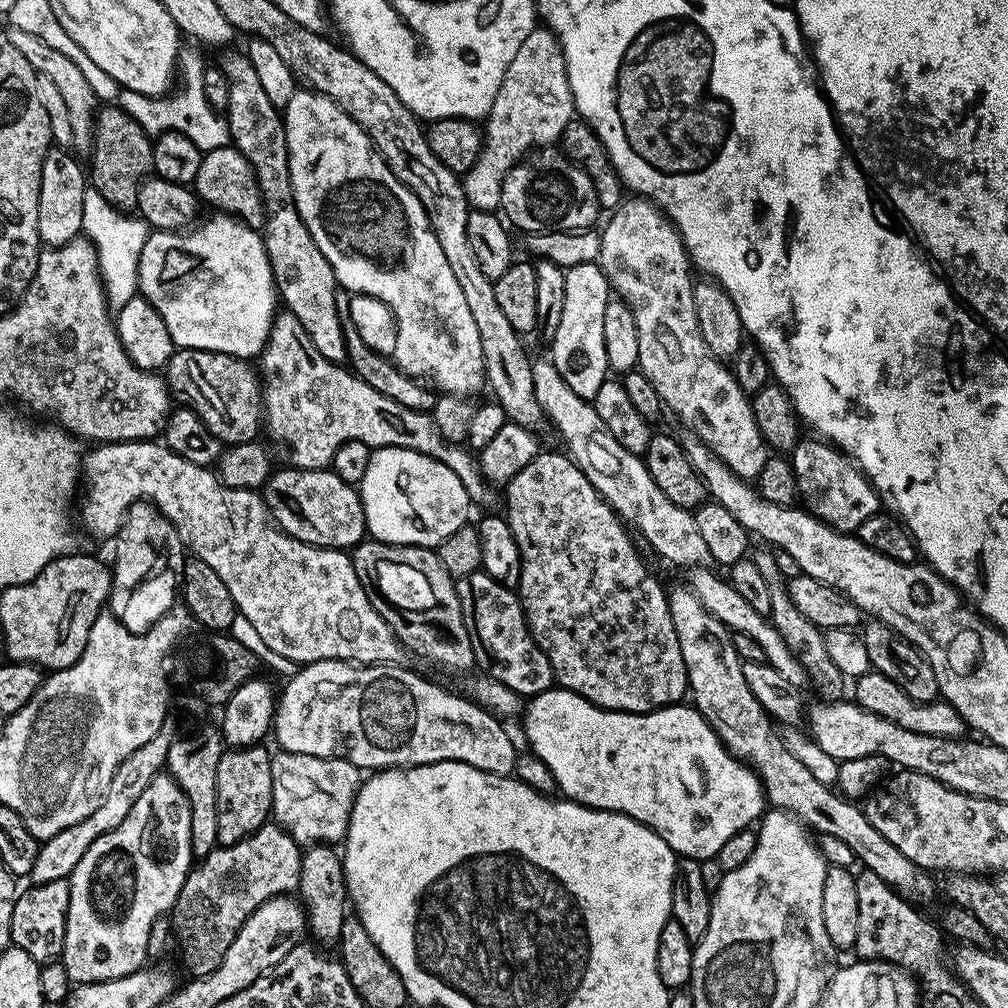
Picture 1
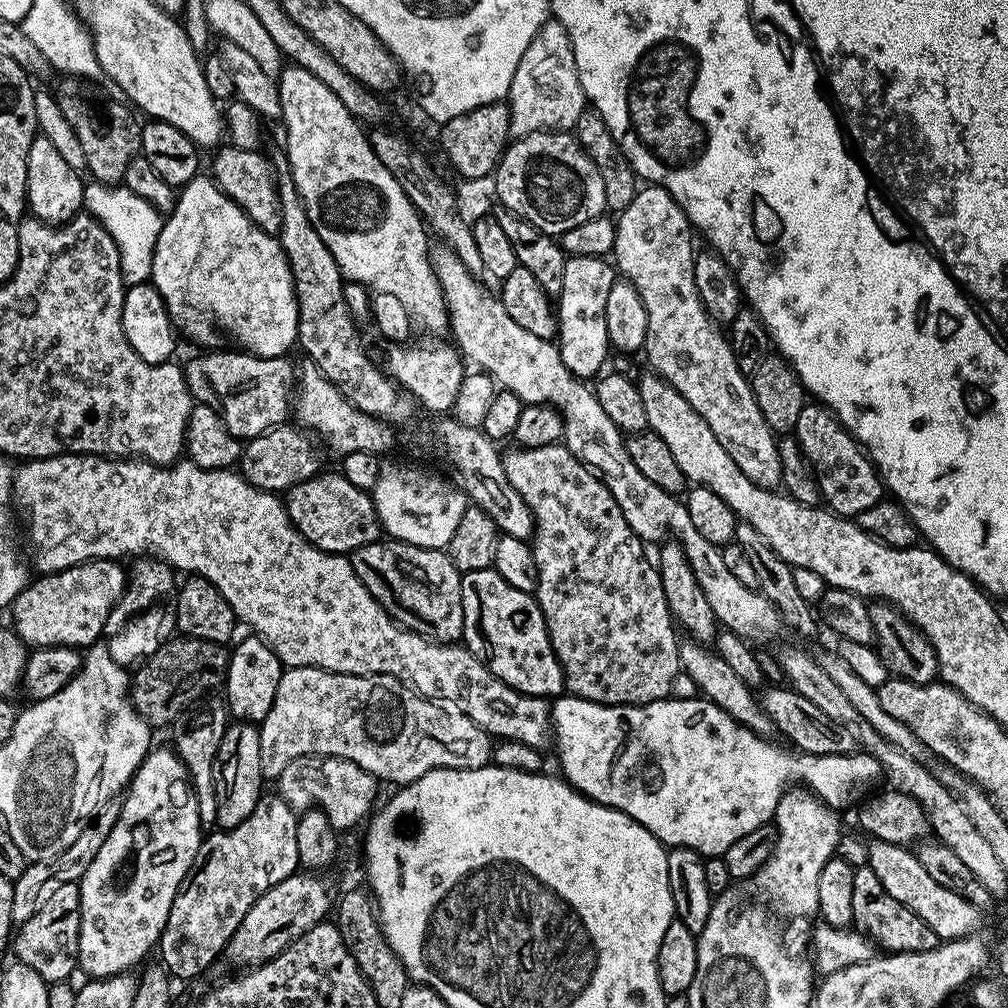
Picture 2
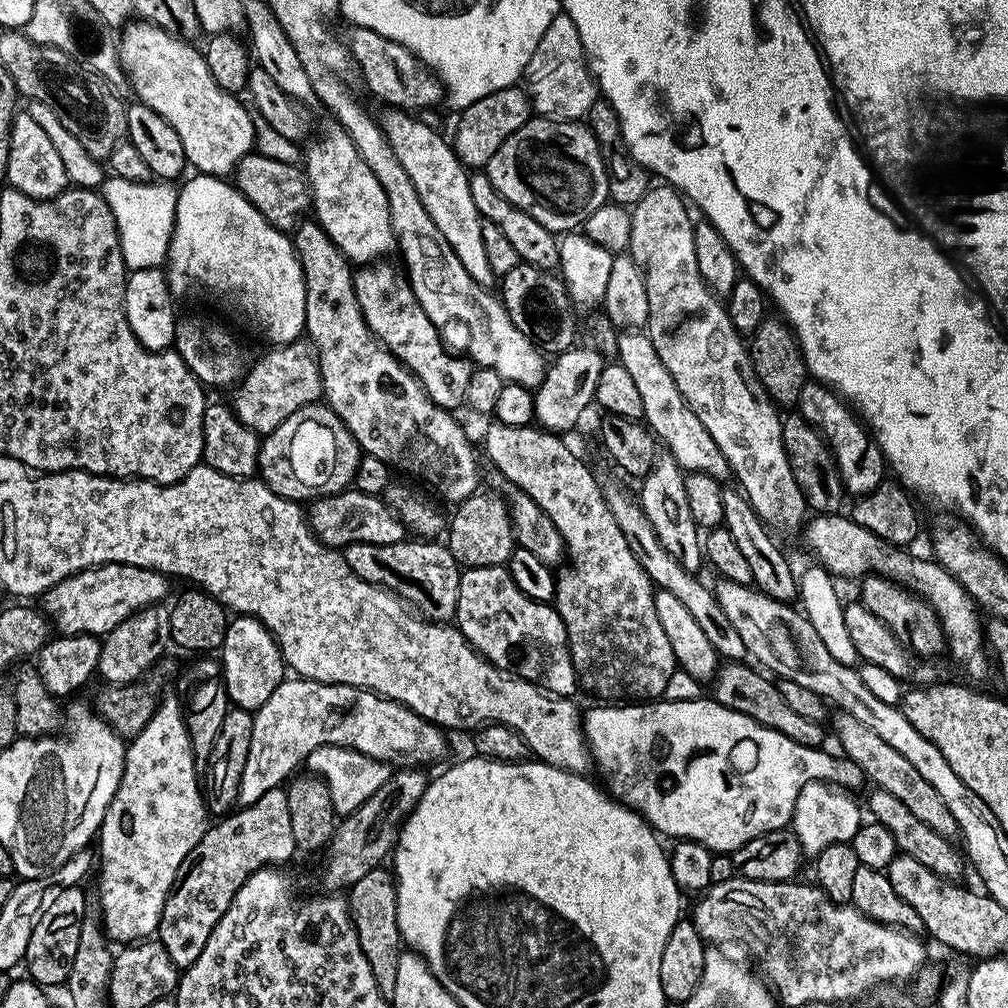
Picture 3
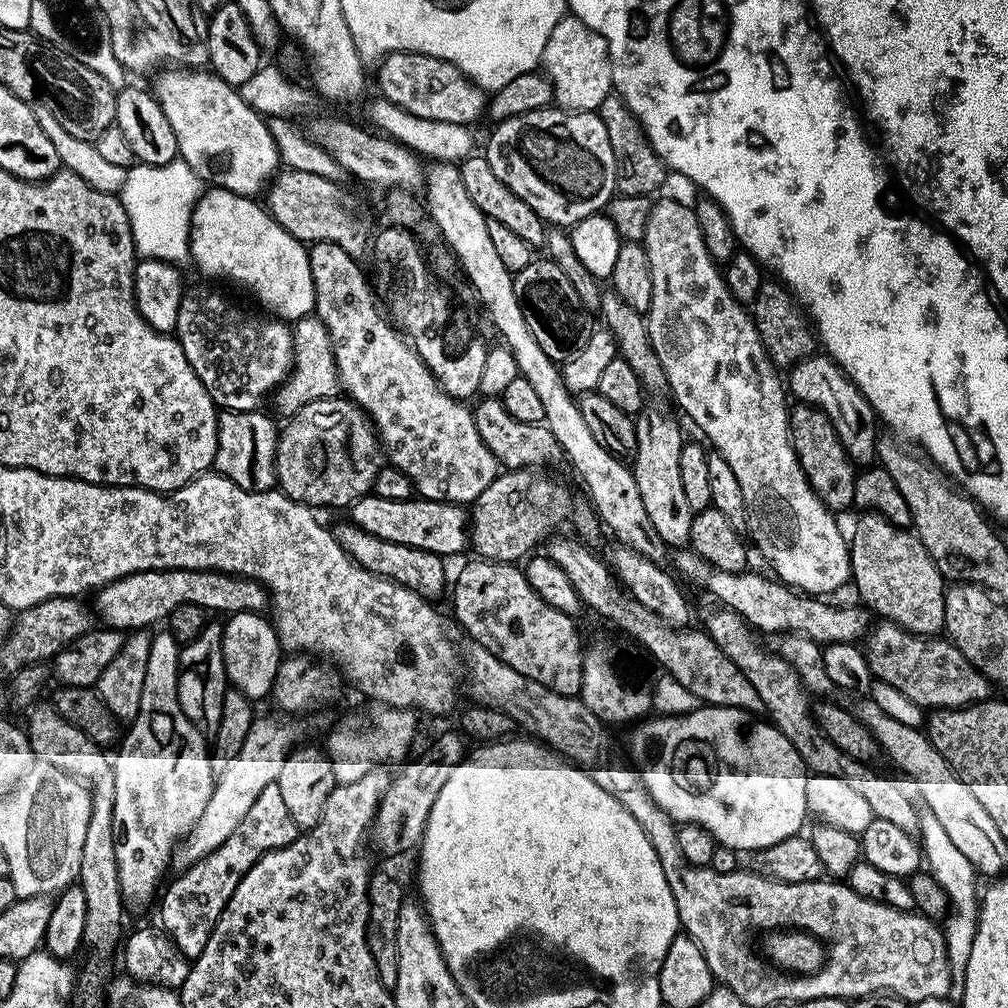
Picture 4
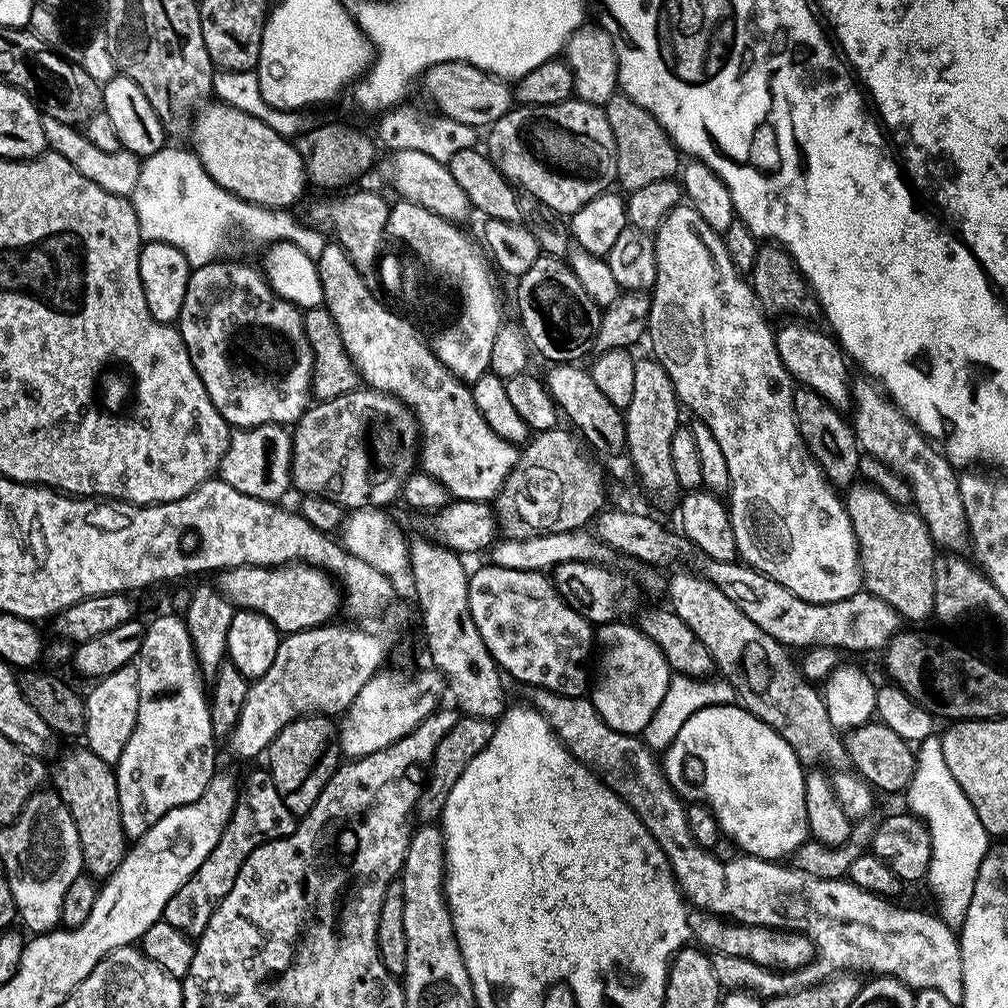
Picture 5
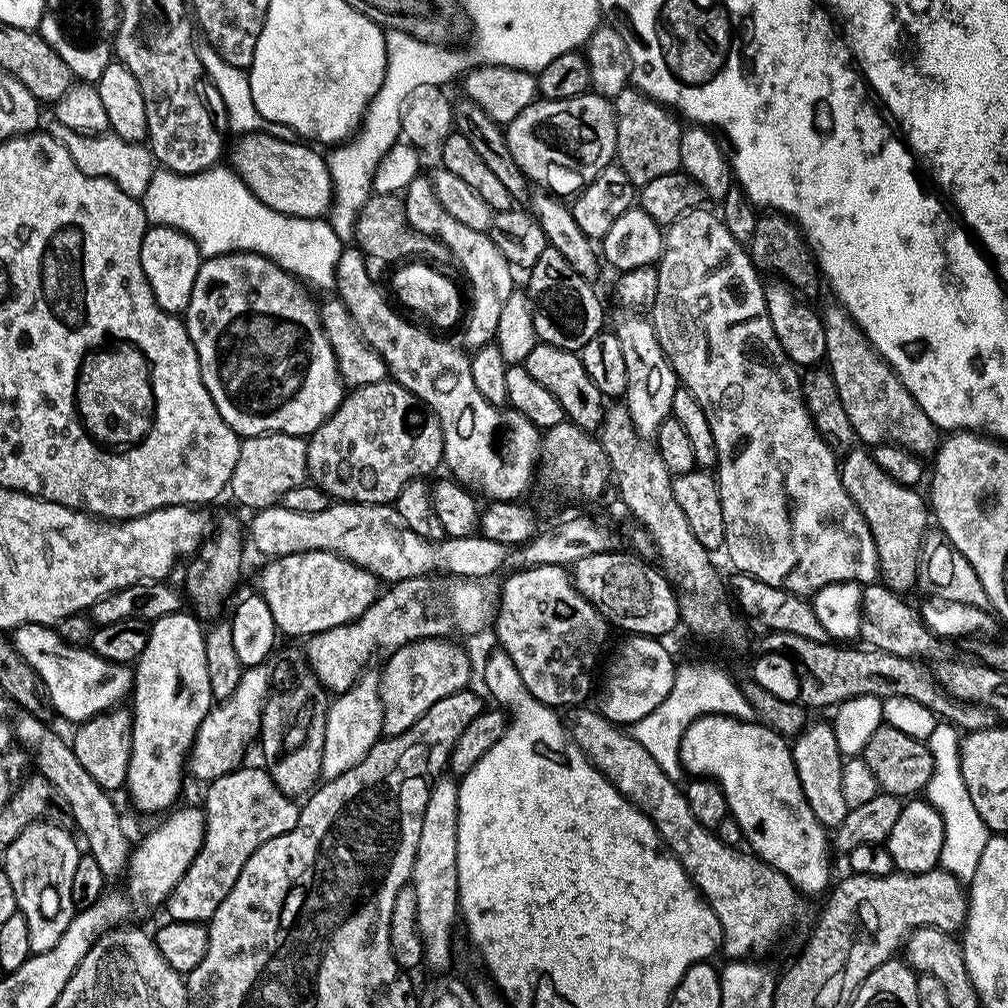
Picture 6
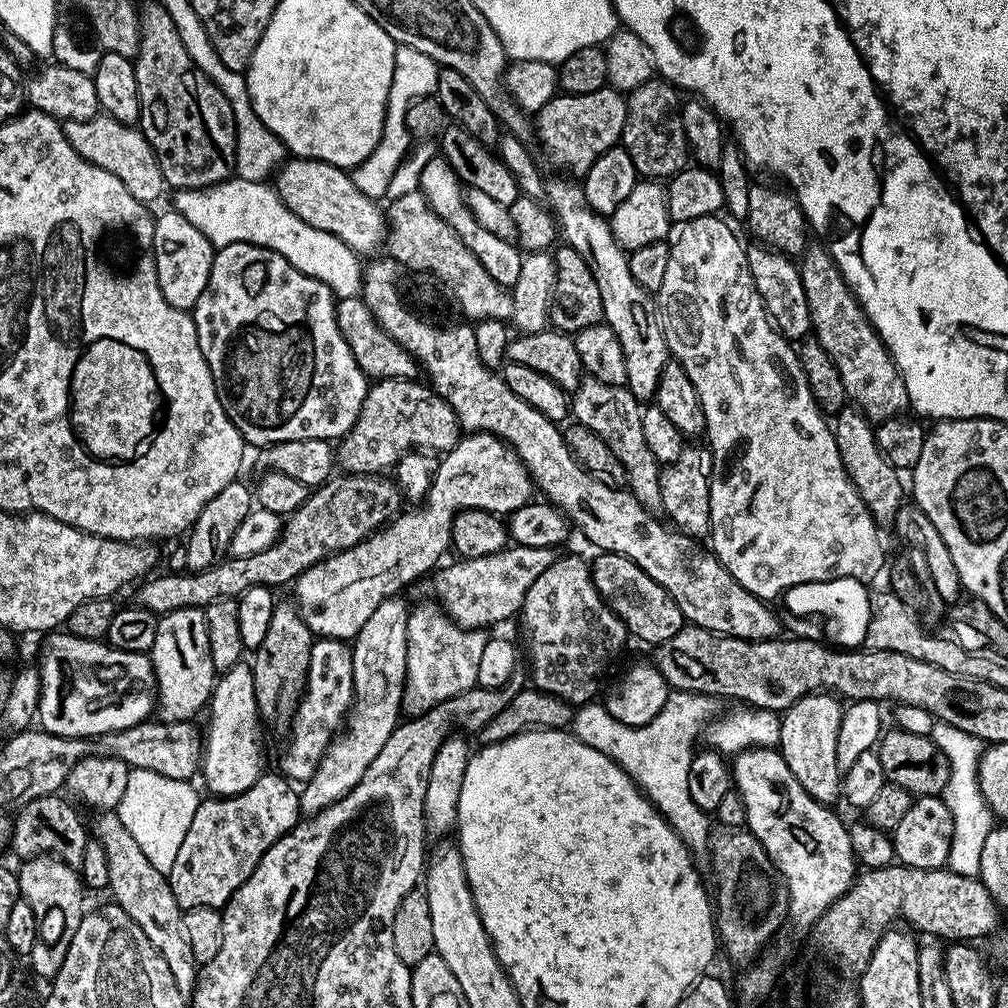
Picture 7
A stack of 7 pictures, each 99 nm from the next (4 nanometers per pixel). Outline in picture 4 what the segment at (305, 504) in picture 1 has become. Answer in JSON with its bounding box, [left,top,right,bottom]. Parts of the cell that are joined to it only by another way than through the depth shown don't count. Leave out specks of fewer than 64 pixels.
[350,494,470,558]

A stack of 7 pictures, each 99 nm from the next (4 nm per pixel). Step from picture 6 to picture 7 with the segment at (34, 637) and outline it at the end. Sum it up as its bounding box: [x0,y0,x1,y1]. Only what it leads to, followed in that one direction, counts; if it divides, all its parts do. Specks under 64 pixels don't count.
[38,630,158,740]

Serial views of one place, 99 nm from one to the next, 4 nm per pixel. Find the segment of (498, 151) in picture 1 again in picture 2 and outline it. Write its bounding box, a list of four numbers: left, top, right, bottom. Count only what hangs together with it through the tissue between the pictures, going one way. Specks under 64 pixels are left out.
[506,18,586,138]

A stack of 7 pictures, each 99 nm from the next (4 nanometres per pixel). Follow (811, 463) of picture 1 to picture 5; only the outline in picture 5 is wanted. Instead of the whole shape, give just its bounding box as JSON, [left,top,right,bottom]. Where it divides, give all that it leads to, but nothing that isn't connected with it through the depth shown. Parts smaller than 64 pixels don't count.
[775,322,852,414]

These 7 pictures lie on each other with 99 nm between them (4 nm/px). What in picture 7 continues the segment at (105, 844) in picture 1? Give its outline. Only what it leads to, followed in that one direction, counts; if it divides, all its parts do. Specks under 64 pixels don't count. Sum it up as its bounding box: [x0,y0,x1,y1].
[150,608,218,722]

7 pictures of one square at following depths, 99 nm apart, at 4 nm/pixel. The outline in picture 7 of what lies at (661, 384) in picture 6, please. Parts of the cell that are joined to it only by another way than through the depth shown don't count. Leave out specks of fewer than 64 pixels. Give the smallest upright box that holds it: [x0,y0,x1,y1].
[547,179,670,401]

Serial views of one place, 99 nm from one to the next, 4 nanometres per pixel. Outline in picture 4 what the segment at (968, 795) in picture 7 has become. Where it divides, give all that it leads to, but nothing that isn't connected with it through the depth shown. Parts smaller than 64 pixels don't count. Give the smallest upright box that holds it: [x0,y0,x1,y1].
[918,810,980,998]

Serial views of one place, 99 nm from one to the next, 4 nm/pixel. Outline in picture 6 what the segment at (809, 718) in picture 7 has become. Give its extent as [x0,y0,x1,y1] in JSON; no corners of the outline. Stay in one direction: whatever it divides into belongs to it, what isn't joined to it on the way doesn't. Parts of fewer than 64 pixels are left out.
[790,723,849,830]

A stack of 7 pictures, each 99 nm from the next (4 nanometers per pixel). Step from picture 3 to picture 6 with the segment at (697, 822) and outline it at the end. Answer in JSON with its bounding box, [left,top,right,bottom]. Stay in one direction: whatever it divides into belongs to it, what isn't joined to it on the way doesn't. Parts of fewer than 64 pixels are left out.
[680,716,830,894]

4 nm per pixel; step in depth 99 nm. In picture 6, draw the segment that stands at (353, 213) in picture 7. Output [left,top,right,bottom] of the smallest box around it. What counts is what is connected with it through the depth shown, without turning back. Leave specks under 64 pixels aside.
[230,130,334,220]

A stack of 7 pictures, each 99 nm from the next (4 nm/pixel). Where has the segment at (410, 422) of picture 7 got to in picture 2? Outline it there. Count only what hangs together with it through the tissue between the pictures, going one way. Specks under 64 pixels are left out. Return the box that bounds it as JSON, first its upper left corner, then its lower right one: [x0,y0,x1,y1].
[238,422,317,493]

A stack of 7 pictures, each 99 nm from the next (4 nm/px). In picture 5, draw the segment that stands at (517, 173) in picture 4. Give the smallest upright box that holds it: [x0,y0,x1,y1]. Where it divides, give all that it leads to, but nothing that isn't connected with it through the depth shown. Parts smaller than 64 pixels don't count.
[486,98,616,212]

